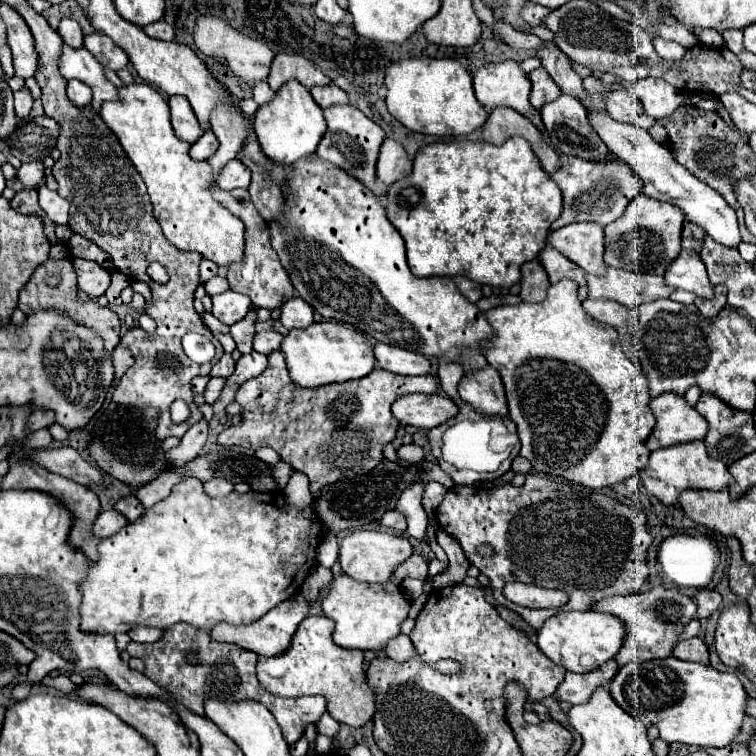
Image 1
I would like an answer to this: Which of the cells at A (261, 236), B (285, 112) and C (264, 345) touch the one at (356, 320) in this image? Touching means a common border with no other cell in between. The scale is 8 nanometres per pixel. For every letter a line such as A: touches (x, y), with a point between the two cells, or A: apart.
A: touches (280, 260)
B: touches (300, 158)
C: apart

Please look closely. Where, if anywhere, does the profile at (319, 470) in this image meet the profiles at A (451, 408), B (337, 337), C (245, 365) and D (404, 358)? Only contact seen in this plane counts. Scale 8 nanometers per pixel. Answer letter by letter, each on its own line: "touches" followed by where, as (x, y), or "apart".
A: touches (408, 394)
B: touches (321, 385)
C: touches (258, 374)
D: touches (401, 374)

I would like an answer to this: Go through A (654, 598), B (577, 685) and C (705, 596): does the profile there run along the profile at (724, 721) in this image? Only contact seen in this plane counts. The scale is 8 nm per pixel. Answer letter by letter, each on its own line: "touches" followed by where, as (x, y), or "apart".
A: touches (646, 661)
B: touches (614, 676)
C: apart

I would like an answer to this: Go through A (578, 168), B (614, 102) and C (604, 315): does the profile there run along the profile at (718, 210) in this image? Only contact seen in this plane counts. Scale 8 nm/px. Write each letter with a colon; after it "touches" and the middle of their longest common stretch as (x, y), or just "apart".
A: touches (633, 171)
B: touches (616, 119)
C: apart

